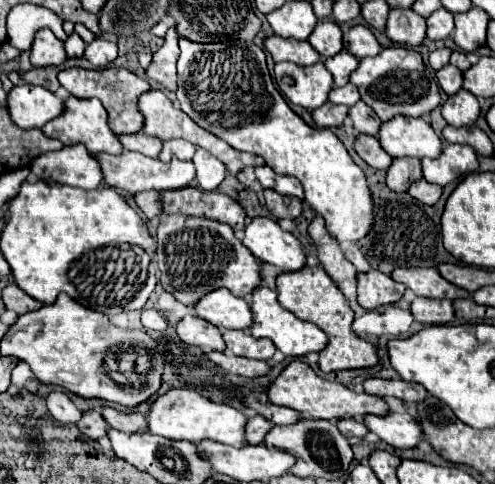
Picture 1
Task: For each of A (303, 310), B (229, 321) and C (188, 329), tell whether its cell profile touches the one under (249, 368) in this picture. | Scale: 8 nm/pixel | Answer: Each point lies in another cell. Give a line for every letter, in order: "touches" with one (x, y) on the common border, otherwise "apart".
A: apart
B: apart
C: touches (215, 350)

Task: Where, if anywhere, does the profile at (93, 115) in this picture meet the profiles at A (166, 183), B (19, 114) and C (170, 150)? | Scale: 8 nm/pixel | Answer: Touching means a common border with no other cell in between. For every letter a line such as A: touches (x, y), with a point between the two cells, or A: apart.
A: touches (109, 153)
B: touches (54, 117)
C: apart

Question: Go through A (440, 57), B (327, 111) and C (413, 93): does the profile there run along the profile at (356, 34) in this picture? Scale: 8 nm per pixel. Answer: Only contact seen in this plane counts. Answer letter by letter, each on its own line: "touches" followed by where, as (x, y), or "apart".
A: apart
B: apart
C: touches (371, 56)

